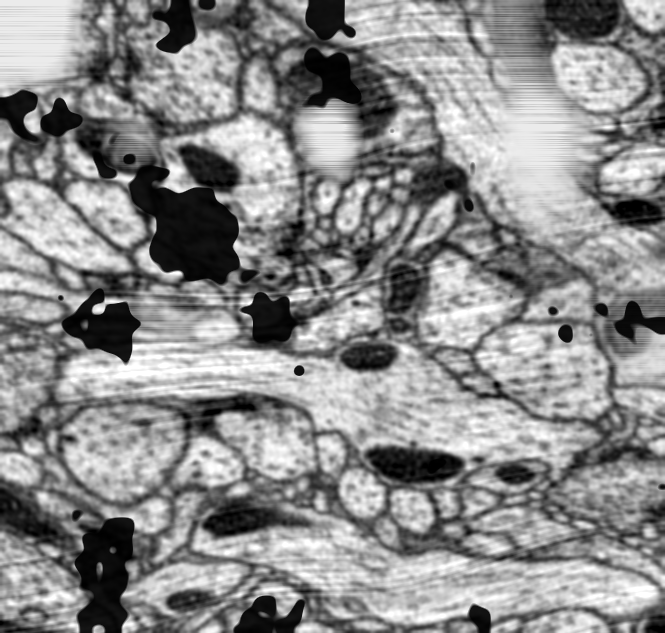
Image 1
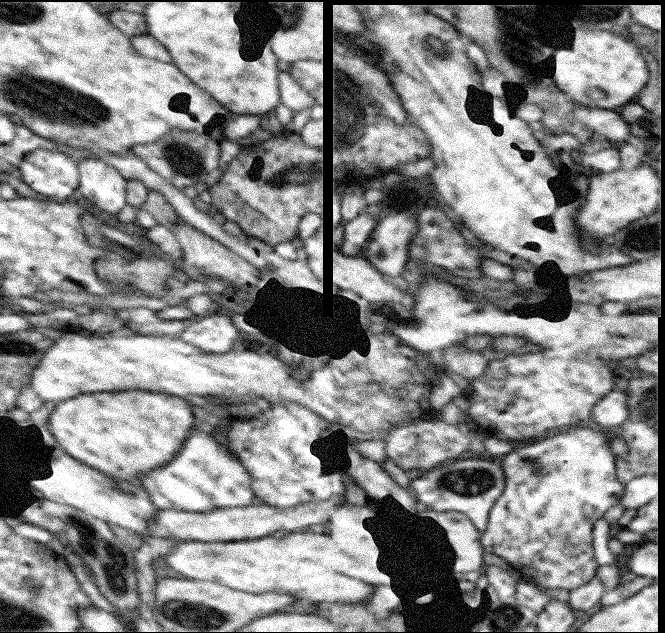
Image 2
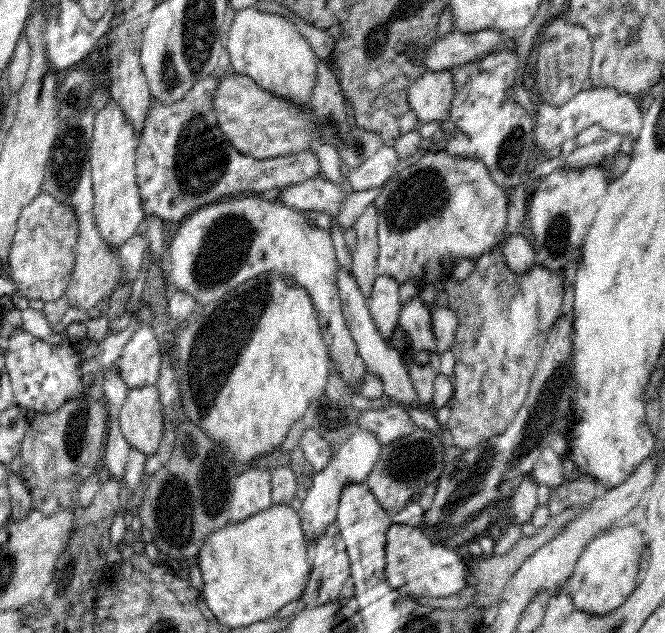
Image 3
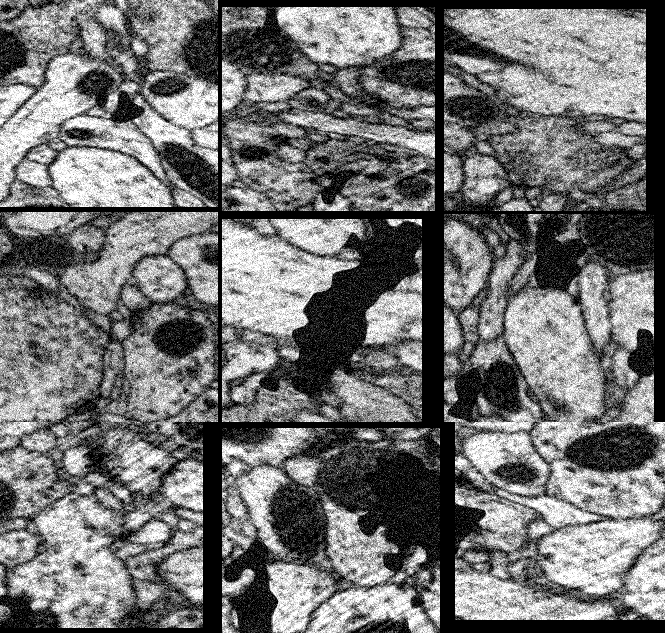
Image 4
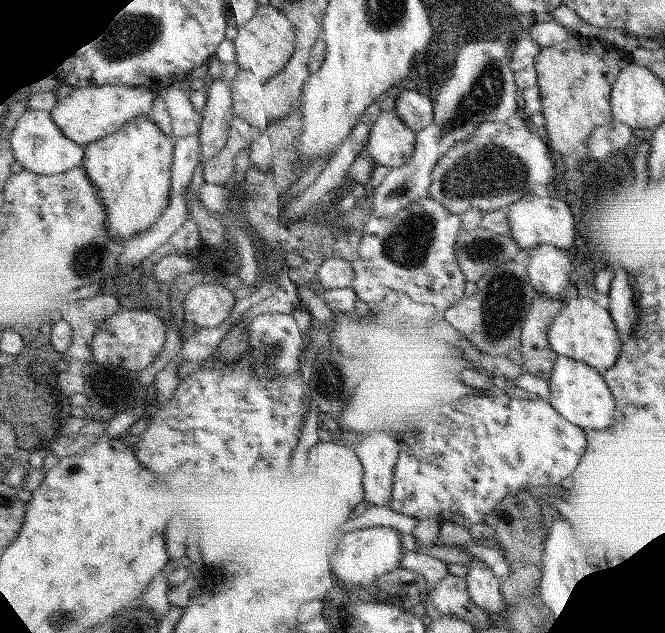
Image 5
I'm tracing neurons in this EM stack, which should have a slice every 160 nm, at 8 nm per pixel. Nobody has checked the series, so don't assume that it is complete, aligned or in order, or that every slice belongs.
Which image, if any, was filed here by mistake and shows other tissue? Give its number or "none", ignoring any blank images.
5

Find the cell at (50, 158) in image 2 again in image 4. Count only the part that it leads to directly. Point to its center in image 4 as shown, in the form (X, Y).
(160, 279)

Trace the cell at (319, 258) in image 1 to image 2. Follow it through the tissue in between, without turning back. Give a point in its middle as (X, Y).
(359, 274)

